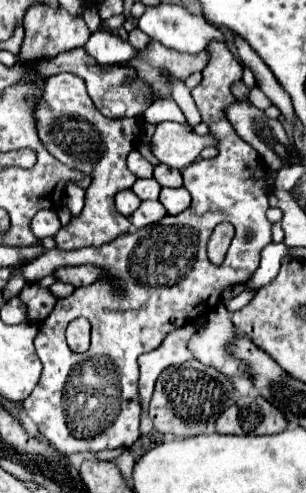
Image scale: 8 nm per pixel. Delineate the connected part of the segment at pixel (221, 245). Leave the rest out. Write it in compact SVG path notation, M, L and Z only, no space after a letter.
M222 222L214 228L214 232L208 240L208 258L210 258L212 264L216 264L216 266L222 264L222 260L226 256L226 250L232 242L232 236L234 236L234 228L228 222Z

